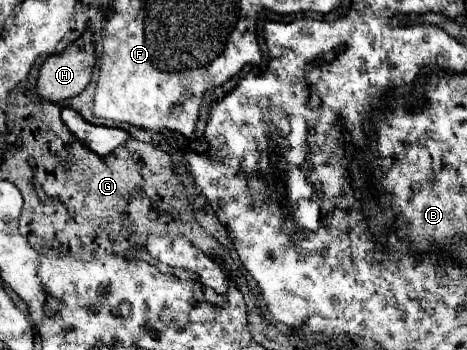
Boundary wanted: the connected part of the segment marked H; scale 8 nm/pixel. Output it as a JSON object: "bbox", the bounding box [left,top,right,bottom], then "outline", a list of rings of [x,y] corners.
{"bbox":[38,30,96,102],"outline":[[[86,30],[76,42],[72,42],[62,54],[54,54],[50,56],[42,68],[40,68],[40,76],[38,76],[38,96],[46,98],[50,102],[64,102],[76,94],[80,94],[86,84],[90,82],[92,76],[92,68],[96,62],[96,54],[94,54],[94,32]]]}

